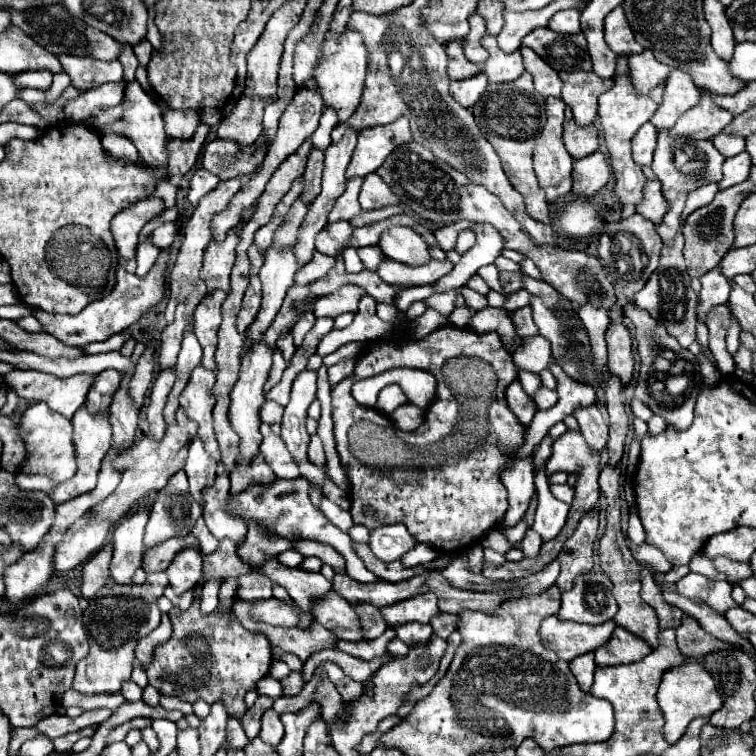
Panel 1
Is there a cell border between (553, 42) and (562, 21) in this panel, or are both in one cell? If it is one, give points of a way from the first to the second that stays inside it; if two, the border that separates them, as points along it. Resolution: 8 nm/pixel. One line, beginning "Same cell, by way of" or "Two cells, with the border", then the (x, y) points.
Two cells, with the border (548, 26), (550, 29), (556, 31), (556, 33), (575, 35), (576, 33), (581, 32)

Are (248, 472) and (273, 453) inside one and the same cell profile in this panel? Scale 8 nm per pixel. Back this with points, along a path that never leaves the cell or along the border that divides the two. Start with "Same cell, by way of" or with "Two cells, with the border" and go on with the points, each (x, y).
Two cells, with the border (259, 454), (262, 454), (264, 456), (266, 463), (272, 468), (272, 471), (274, 471), (274, 473), (277, 475), (277, 478)

